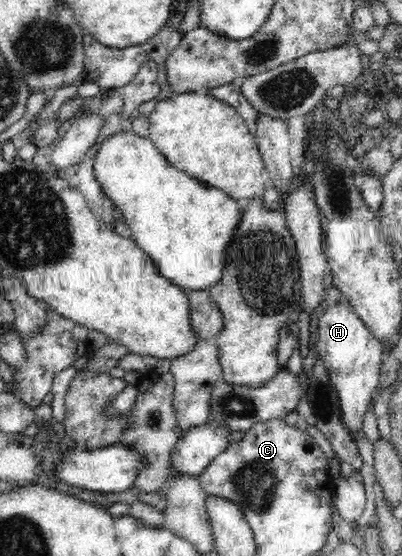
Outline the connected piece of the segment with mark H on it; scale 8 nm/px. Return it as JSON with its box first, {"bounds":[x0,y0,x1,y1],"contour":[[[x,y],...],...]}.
{"bounds":[317,298,383,434],"contour":[[[348,298],[338,301],[338,303],[328,303],[326,309],[318,319],[318,342],[317,357],[322,362],[322,365],[328,370],[330,382],[336,389],[340,400],[340,419],[347,433],[354,434],[358,430],[362,430],[362,420],[364,415],[372,409],[370,400],[373,392],[379,385],[378,377],[380,377],[380,367],[382,364],[383,345],[373,331],[366,326],[365,320],[358,316],[357,312],[353,310],[353,306]]]}

